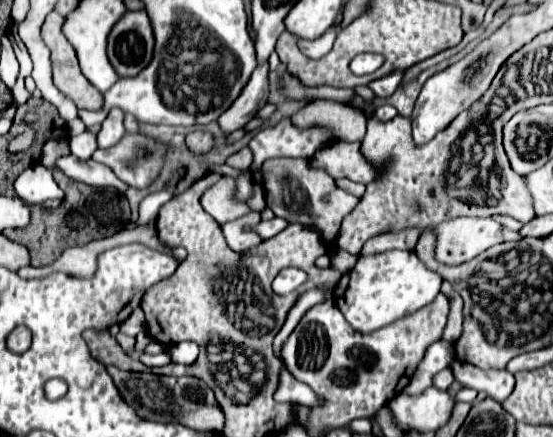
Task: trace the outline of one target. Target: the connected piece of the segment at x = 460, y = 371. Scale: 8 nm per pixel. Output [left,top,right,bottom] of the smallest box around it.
[450,360,514,402]

